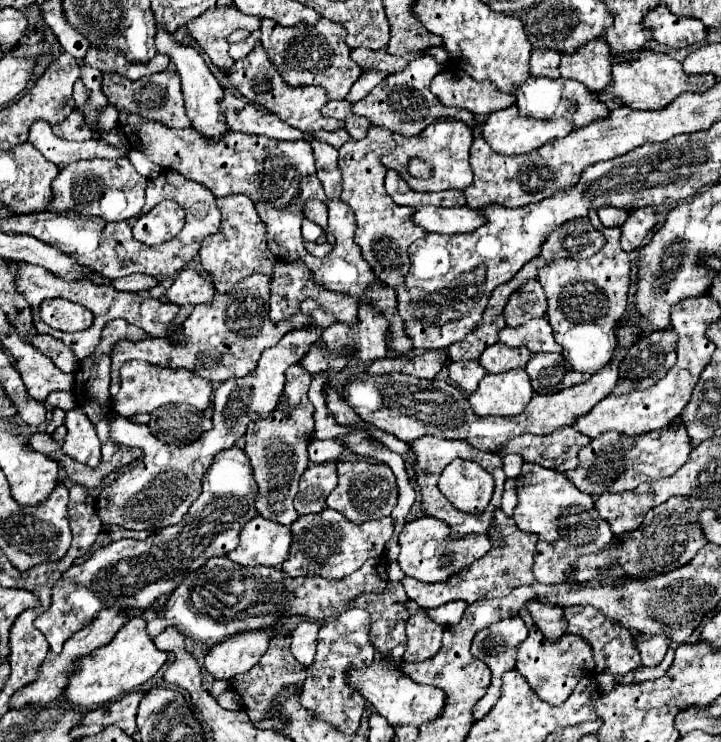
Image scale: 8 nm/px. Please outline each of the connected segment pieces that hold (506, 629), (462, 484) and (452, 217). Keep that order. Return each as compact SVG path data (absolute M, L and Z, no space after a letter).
M513 616L513 618L505 618L497 624L491 624L489 628L477 632L477 636L473 638L473 646L471 646L471 652L475 658L479 658L481 662L485 662L491 670L491 684L489 684L489 690L487 694L475 704L473 708L473 718L475 720L481 720L491 708L493 704L497 702L497 696L501 694L501 676L507 672L507 670L513 670L515 664L517 664L517 650L519 650L519 644L527 638L527 626L523 624L523 620L519 616Z
M457 458L445 467L439 488L463 512L483 512L493 494L493 478L473 460Z
M421 206L413 210L411 220L425 232L439 232L439 234L471 232L473 228L479 228L483 224L481 212L471 210L469 206L459 206L459 208Z

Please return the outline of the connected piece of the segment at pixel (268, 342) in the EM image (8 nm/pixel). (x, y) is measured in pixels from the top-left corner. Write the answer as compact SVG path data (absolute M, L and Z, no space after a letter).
M261 274L241 280L239 290L231 294L215 292L211 304L197 304L193 314L183 322L181 334L185 342L171 338L151 338L141 342L119 340L111 352L111 386L119 388L119 368L131 360L147 360L165 368L185 368L195 376L201 376L213 384L227 382L229 378L241 378L255 370L263 350L275 346L281 340L281 332L275 322L269 320L269 282Z

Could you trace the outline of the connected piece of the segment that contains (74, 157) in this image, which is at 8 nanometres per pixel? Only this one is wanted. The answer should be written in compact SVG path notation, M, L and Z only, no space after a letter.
M35 122L29 128L29 144L33 144L41 154L53 164L71 164L83 158L121 158L125 156L119 148L109 148L99 140L87 142L65 142L51 132L47 122Z

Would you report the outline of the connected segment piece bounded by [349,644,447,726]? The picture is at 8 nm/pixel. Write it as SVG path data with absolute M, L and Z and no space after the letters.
M397 644L391 650L391 658L385 662L377 662L373 666L369 666L365 672L353 672L353 676L349 676L349 680L353 680L353 688L357 688L367 702L371 702L375 706L375 710L387 718L389 724L393 726L421 726L421 724L431 724L435 722L443 708L445 708L445 692L441 692L439 688L433 686L421 686L415 684L409 676L405 676L403 672L395 670L397 660L403 658L407 644Z

